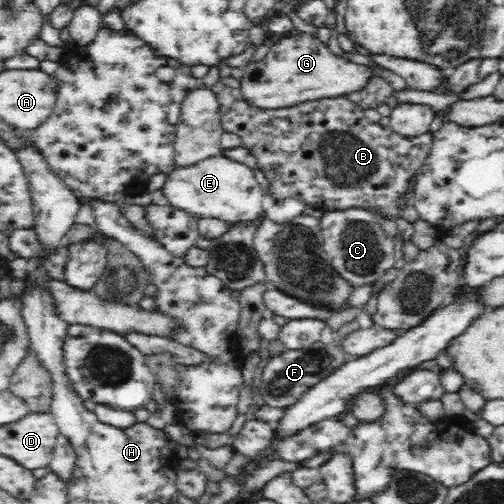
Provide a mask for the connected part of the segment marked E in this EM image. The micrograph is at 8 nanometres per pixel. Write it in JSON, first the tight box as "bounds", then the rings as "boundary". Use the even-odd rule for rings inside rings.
{"bounds":[162,154,264,228],"boundary":[[[219,154],[208,156],[200,163],[188,167],[173,167],[166,173],[166,184],[162,186],[162,194],[168,198],[170,205],[192,213],[197,218],[212,217],[225,220],[228,228],[236,222],[250,222],[263,212],[262,198],[264,194],[256,181],[252,168],[246,164],[238,164],[232,158]]]}

